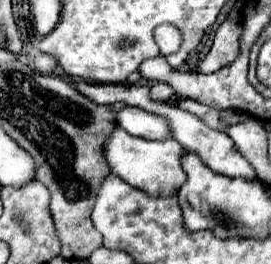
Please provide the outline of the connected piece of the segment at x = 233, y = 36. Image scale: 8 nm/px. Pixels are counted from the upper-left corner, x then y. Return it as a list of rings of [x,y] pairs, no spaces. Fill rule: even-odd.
[[[226,19],[216,31],[212,49],[200,63],[200,73],[214,73],[230,65],[238,57],[240,35],[242,35],[242,23],[238,19]]]

